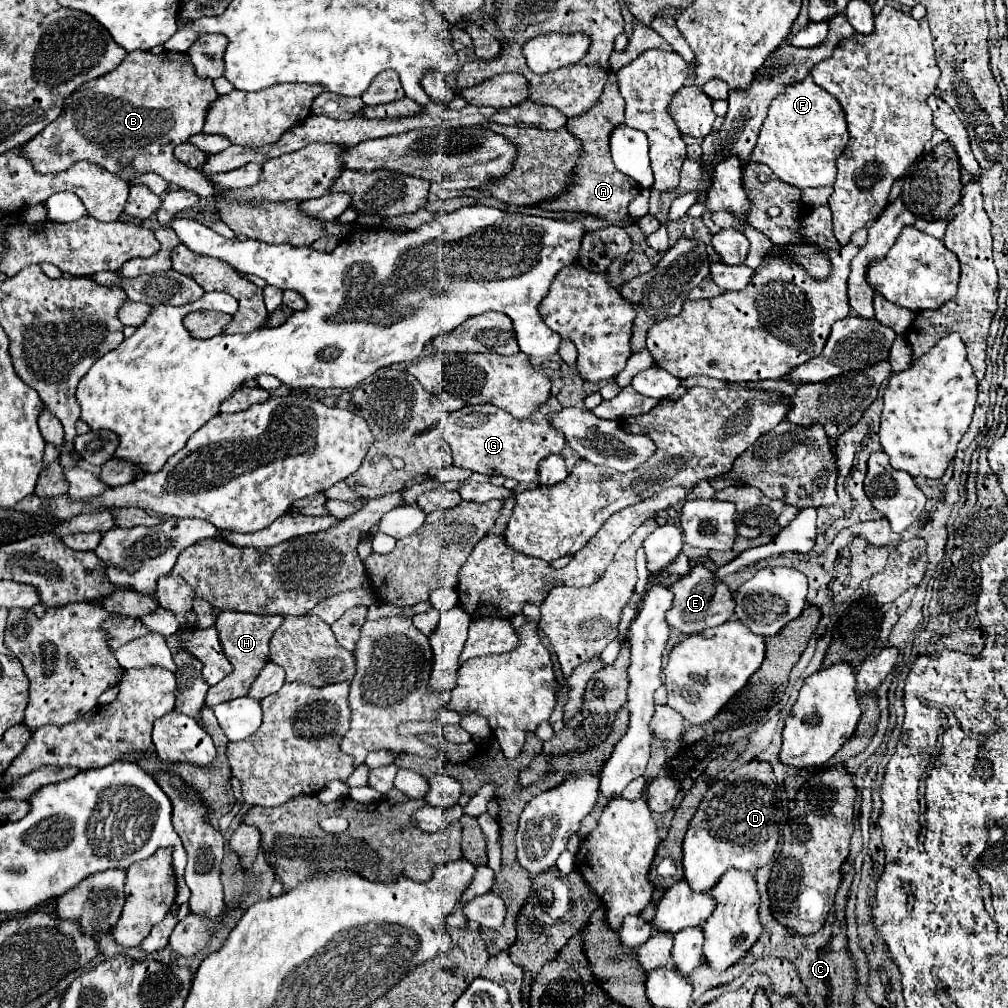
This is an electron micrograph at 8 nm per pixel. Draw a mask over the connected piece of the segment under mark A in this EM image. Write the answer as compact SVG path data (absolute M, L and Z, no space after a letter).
M610 73L608 87L604 87L604 95L602 95L600 103L594 107L594 111L588 111L588 115L580 115L576 119L568 119L568 123L566 123L568 133L572 133L582 143L580 159L572 169L568 189L552 199L544 199L544 201L536 203L536 207L542 207L546 211L558 211L558 213L594 215L594 217L606 219L606 221L628 219L626 207L636 197L636 191L640 189L640 185L636 181L628 179L626 175L622 175L620 171L616 171L616 167L612 167L612 159L610 159L610 151L608 151L608 135L610 135L612 127L616 127L616 123L622 123L622 121L624 121L624 99L616 87L616 75Z

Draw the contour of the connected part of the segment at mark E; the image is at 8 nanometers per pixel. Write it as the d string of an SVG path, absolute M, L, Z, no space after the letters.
M702 565L692 567L692 571L686 577L676 581L672 585L672 593L674 593L674 607L668 611L666 619L670 627L682 631L684 635L696 635L708 627L722 625L734 613L734 599L728 587L720 579L716 579L712 571L708 571Z

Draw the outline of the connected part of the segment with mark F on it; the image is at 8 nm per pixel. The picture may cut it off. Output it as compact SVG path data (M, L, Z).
M808 75L804 81L790 85L770 103L768 117L748 161L768 165L780 181L800 189L834 185L836 159L842 155L846 143L848 129L840 103Z

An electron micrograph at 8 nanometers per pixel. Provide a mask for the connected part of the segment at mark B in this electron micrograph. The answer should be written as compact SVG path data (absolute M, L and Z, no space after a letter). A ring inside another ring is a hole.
M134 51L128 53L114 71L100 75L92 79L92 83L84 83L80 89L76 89L64 101L64 111L58 115L58 119L46 125L44 131L40 131L22 147L22 157L26 157L38 173L60 173L78 161L96 163L126 181L132 181L144 173L158 173L168 183L200 195L200 201L212 199L214 187L208 183L208 179L200 171L180 163L172 151L176 145L202 131L208 103L212 103L216 97L218 93L212 81L196 77L186 53L162 51L160 55L152 55L150 51Z

